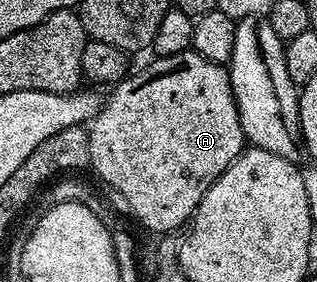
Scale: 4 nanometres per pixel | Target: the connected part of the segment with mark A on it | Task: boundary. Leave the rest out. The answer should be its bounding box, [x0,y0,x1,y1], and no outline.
[87,49,245,236]

